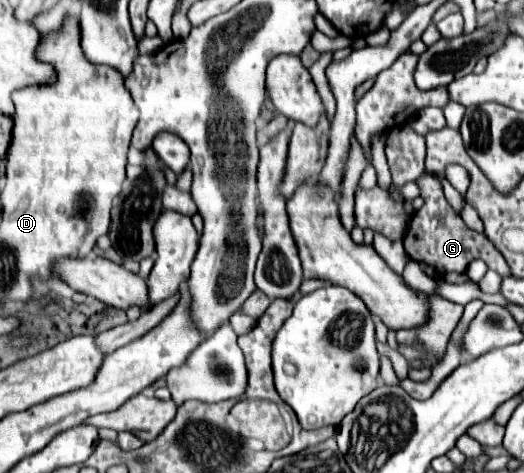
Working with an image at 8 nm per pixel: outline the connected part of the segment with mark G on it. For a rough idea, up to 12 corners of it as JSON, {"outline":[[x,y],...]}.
{"outline":[[418,180],[424,206],[404,248],[440,274],[466,272],[474,258],[508,276],[484,232],[470,230],[440,180]]}

